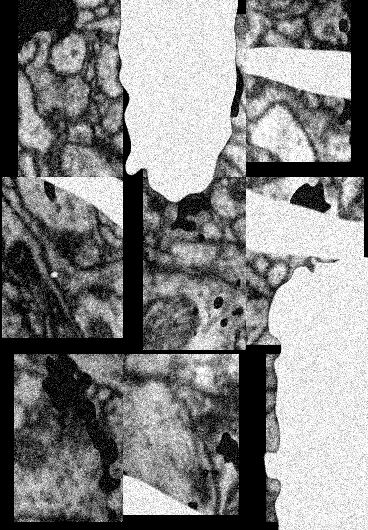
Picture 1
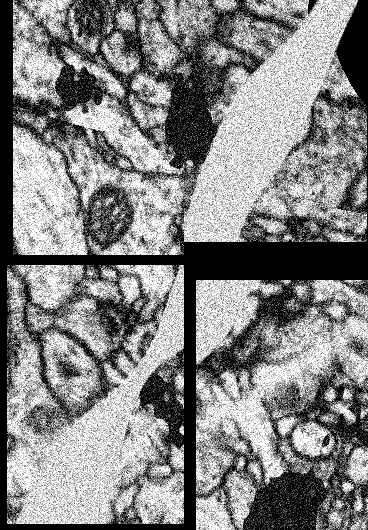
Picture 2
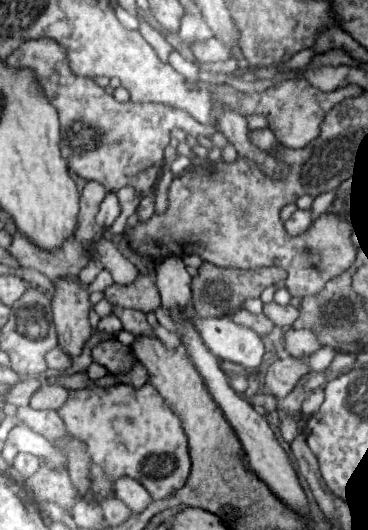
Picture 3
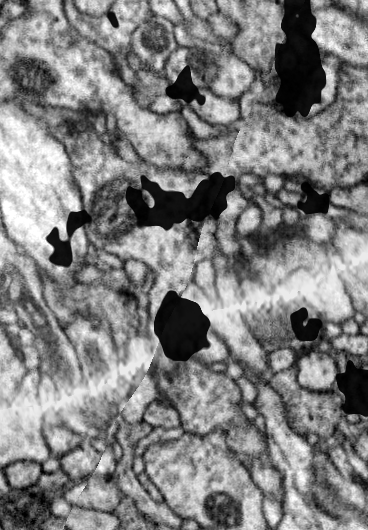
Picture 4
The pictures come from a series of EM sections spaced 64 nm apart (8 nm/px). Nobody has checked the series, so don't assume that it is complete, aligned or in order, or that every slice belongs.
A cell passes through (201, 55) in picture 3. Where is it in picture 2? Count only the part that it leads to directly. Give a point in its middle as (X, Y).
(154, 93)

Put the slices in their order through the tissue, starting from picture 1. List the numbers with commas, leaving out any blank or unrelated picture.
1, 4, 2, 3

